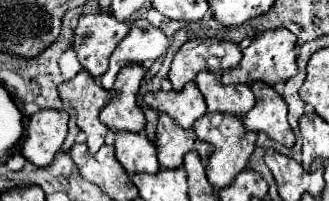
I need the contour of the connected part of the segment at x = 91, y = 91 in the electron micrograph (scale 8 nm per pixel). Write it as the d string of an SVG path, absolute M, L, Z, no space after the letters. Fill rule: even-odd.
M80 71L74 79L64 81L58 87L60 99L70 103L78 113L78 127L88 135L88 151L96 153L104 145L104 137L108 133L108 127L104 127L98 119L98 113L104 105L112 99L112 93L98 87L94 77L90 77L86 71Z

